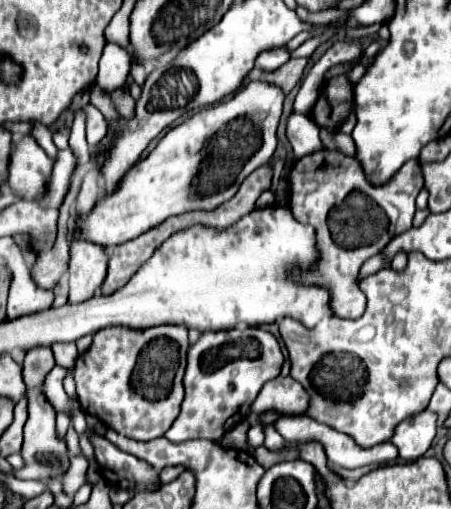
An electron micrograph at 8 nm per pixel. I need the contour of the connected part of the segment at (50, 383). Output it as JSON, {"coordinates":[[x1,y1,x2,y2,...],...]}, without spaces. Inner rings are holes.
{"coordinates":[[54,367,54,369,46,375,46,379,44,379,44,383,42,383,42,393,44,393,44,397,54,405,54,409,64,411,64,413,68,413,68,409,80,409,78,401,70,401,70,397,66,395,66,391,64,391,64,387,62,387,62,381,64,381,66,375,68,375,66,369]]}

